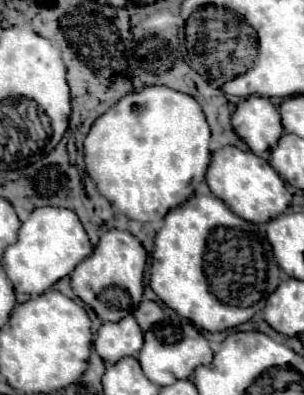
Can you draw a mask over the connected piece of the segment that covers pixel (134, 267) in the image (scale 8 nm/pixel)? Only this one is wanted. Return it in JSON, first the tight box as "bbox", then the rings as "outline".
{"bbox":[72,229,146,321],"outline":[[[108,229],[100,235],[94,253],[80,261],[72,273],[72,291],[90,305],[100,319],[120,321],[126,315],[132,315],[138,303],[142,301],[144,291],[144,267],[146,267],[146,249],[142,243],[128,231]]]}

